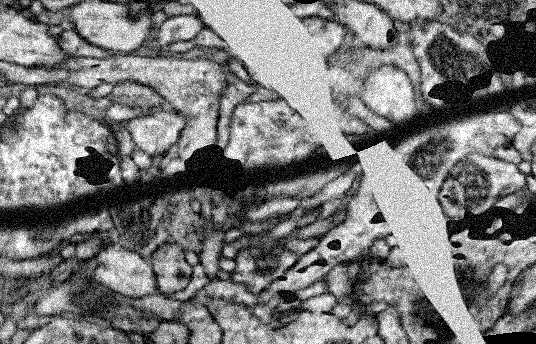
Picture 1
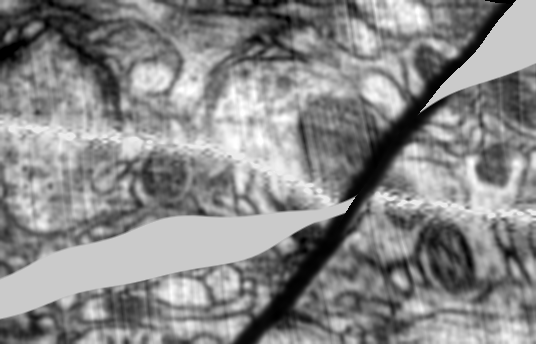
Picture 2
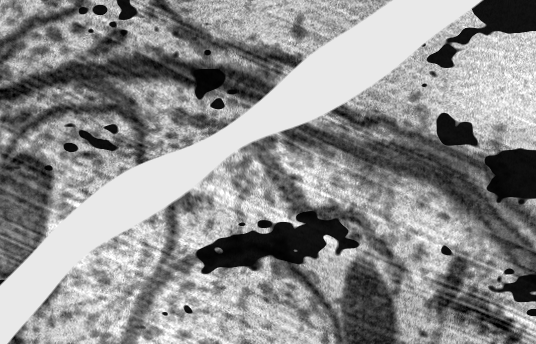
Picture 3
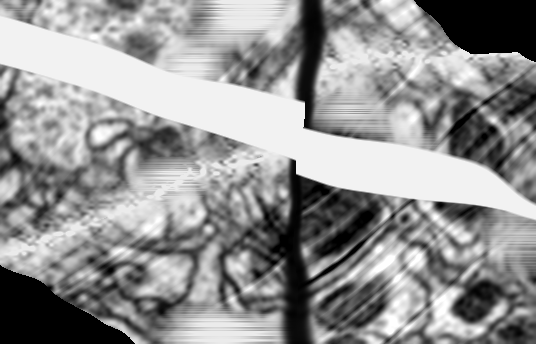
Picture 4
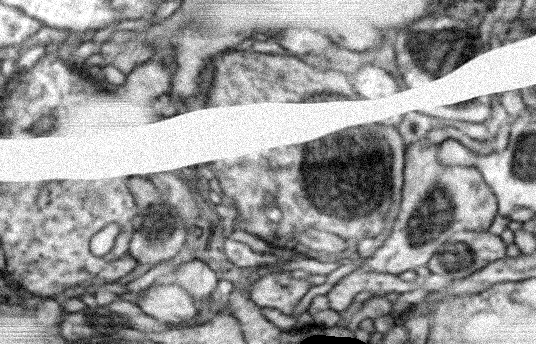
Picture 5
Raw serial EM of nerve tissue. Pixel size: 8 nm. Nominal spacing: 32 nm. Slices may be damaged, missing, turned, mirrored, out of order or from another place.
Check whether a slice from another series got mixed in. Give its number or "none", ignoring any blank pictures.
3

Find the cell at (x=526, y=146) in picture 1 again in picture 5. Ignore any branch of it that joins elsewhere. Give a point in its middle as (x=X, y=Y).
(x=526, y=173)

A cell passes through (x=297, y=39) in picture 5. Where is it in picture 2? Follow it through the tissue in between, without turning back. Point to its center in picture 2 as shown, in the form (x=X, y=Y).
(x=303, y=40)

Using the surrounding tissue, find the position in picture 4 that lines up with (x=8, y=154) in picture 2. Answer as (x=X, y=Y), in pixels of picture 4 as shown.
(x=42, y=20)

